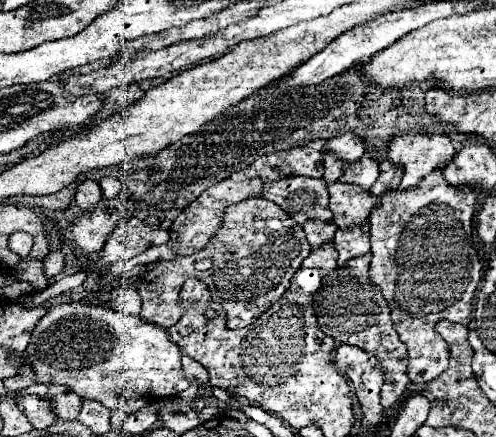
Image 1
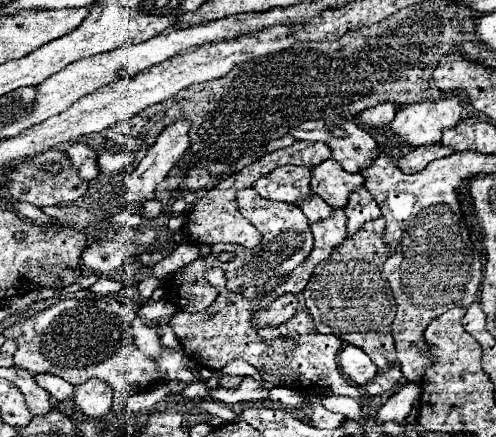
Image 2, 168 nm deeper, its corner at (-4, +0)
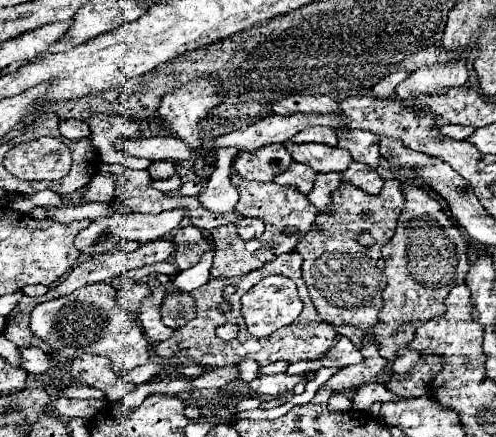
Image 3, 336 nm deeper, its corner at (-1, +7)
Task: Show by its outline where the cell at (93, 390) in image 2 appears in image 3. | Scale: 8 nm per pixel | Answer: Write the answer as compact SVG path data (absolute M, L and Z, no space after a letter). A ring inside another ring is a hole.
M81 353L81 357L77 357L77 361L73 361L71 365L71 381L107 393L109 389L115 387L119 377L113 373L111 361L107 357Z

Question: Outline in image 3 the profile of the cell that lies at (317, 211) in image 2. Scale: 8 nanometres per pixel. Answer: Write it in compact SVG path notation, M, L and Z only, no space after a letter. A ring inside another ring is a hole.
M295 163L293 169L289 169L289 173L283 173L281 177L277 177L275 183L287 185L287 187L295 187L303 195L309 195L309 191L315 185L315 177L317 177L317 173L313 173L313 169L309 169L307 165L297 165Z

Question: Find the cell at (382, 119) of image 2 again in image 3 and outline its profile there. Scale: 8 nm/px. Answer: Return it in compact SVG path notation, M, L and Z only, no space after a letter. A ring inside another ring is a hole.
M393 73L385 79L381 79L373 89L371 89L371 95L379 97L379 99L391 99L395 95L395 87L407 77L407 73Z

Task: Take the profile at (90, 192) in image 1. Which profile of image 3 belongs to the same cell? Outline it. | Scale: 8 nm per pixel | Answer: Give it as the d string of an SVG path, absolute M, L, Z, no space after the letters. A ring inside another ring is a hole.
M69 119L69 121L61 121L59 123L59 131L65 139L77 141L77 139L89 139L91 131L89 125L85 121L77 121L77 119Z

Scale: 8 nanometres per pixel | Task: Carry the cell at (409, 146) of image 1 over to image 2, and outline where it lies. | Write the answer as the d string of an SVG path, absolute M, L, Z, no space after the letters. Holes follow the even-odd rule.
M446 94L440 100L420 100L422 104L408 104L404 108L396 110L396 118L390 124L390 130L402 144L408 144L410 148L418 148L430 142L440 142L442 140L442 130L444 128L454 128L456 122L460 120L462 112L462 102L458 94Z

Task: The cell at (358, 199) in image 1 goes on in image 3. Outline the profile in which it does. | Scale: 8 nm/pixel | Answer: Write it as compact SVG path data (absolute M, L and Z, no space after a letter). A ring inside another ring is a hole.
M289 141L283 145L289 149L291 157L297 163L303 163L317 173L331 173L331 171L343 173L353 163L353 157L349 157L349 153L345 153L345 149L339 149L339 147L327 147L317 143L293 145Z

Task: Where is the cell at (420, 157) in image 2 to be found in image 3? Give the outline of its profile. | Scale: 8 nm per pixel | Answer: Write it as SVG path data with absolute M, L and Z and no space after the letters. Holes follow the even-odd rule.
M443 125L441 129L441 135L447 137L447 139L453 139L453 141L463 141L465 137L469 137L475 129L465 129L465 127L457 127L457 125Z

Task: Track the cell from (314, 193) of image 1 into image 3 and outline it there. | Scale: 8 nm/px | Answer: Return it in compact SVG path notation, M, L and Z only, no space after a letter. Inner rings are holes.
M265 145L257 153L241 153L235 159L235 171L249 181L273 181L293 163L291 153L283 145Z

